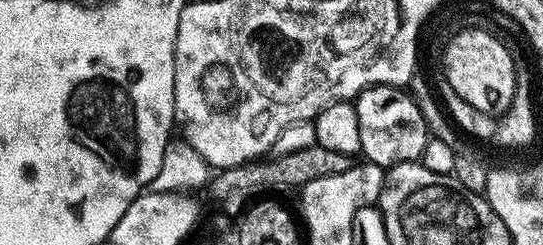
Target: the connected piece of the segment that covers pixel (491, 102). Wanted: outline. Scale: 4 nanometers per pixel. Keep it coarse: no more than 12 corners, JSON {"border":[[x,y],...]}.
{"border":[[490,29],[443,48],[443,78],[498,118],[516,90],[514,53]]}

